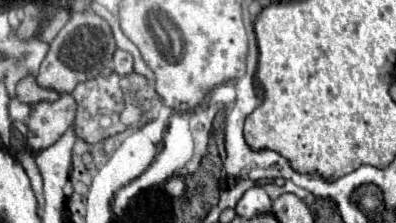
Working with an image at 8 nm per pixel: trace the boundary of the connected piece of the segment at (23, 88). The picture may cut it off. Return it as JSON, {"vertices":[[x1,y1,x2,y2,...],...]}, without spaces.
{"vertices":[[28,74,26,78,22,78,18,82,18,88,16,88,16,96,22,100,22,102,38,102,38,100,56,100,58,98,58,92,52,90,52,88,42,88,38,86,36,82,36,76,34,74]]}

